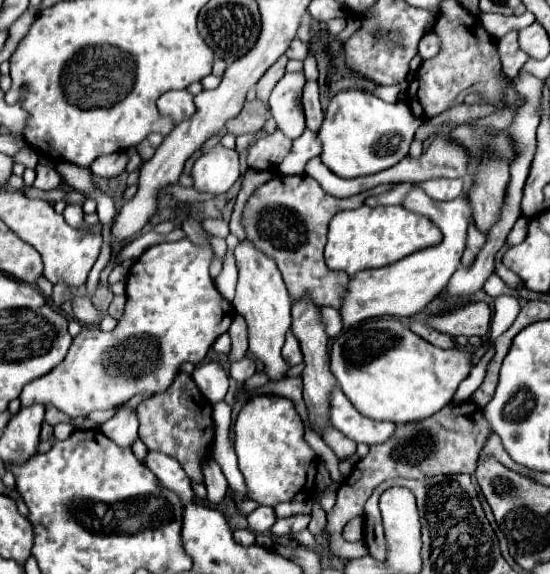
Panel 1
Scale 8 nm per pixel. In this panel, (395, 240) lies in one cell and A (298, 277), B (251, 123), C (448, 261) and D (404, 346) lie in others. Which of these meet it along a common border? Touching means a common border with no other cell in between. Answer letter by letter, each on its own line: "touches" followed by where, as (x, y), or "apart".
A: touches (326, 241)
B: apart
C: touches (413, 252)
D: apart

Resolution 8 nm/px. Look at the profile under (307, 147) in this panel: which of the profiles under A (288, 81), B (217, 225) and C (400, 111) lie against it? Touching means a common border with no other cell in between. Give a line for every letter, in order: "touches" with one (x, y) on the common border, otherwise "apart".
A: touches (301, 134)
B: apart
C: touches (319, 143)

